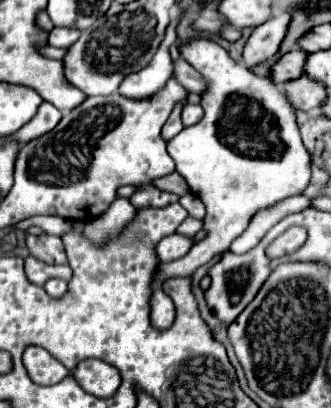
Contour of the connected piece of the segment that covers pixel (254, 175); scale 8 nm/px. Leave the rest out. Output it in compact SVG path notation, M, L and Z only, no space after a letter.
M194 37L188 43L180 45L182 57L208 79L208 91L202 95L202 109L204 117L192 127L184 127L174 139L168 141L168 153L176 161L176 171L184 177L188 183L190 191L200 197L200 201L206 207L206 217L204 217L204 229L208 235L196 243L188 255L182 259L164 263L160 271L156 273L156 281L152 287L156 289L152 295L152 325L158 329L168 329L174 323L174 305L166 294L162 294L162 283L166 277L186 277L192 275L198 267L206 265L214 255L220 255L228 251L230 243L244 233L244 229L250 225L250 219L260 211L274 207L286 197L300 195L308 183L310 183L310 167L312 167L312 157L308 149L304 149L304 143L300 141L298 125L296 125L296 115L294 107L286 99L286 95L272 83L270 79L258 77L246 67L238 65L230 55L214 41L206 37Z

